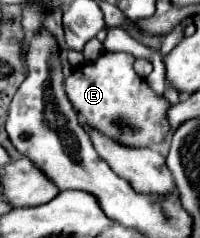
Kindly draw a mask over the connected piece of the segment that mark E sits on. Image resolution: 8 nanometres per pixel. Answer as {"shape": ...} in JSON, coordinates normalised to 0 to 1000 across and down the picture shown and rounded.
{"shape":[[[520,218],[490,252],[410,269],[320,336],[330,395],[400,504],[440,538],[490,546],[570,597],[610,597],[610,613],[660,622],[820,605],[850,563],[850,529],[830,504],[850,429],[820,403],[780,395],[740,361],[740,345],[670,303],[660,261],[660,227]]]}

